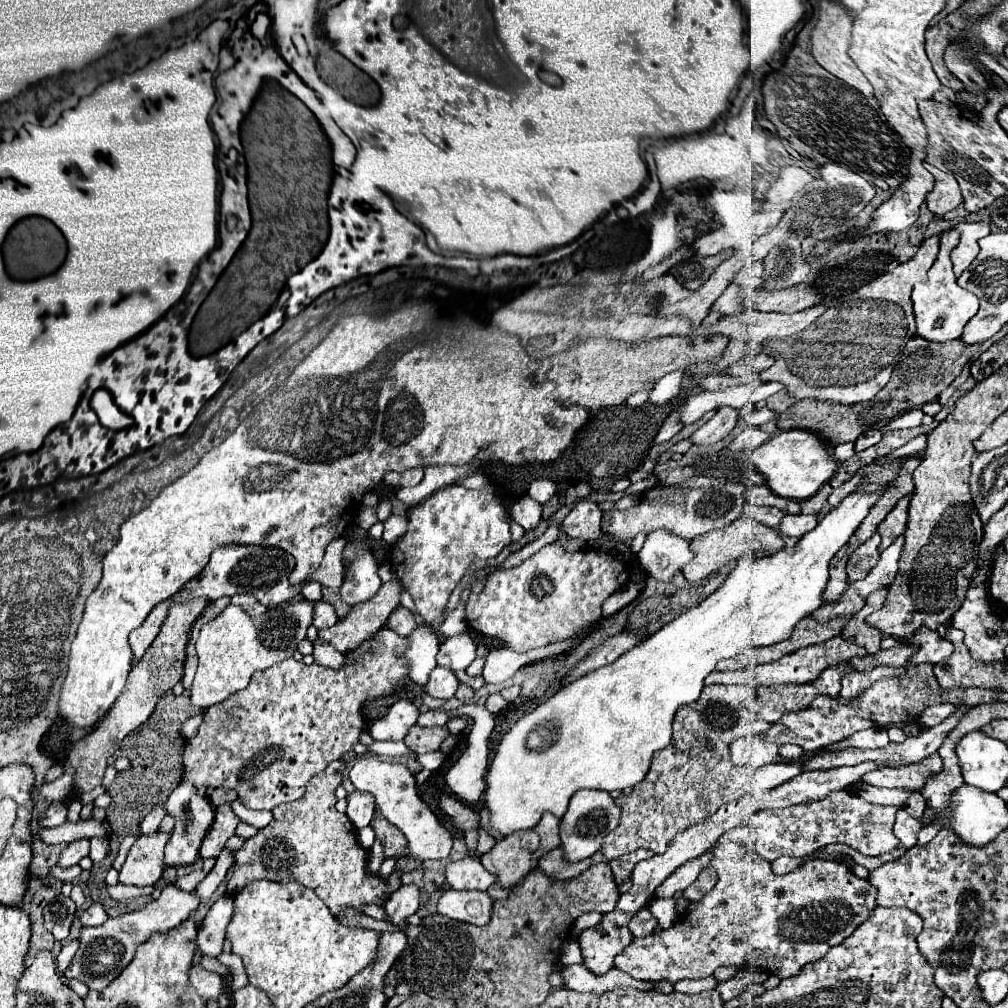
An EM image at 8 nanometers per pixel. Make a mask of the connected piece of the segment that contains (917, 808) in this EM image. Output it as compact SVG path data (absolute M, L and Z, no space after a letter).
M912 792L910 796L908 796L908 800L906 800L906 804L904 804L904 810L910 814L910 816L914 816L914 818L922 818L922 814L924 814L924 798L922 798L922 794L920 792Z

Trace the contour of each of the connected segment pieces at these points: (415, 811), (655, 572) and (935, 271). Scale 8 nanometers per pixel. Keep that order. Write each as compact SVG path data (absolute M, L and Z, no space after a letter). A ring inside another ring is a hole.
M366 754L366 756L360 756L352 766L350 780L356 786L356 790L374 796L376 810L406 836L408 844L406 844L404 856L410 856L416 860L436 860L436 858L446 858L450 854L452 836L438 822L434 812L428 808L428 804L420 800L416 792L414 776L404 764L396 764L396 762Z
M666 530L650 532L638 552L640 566L658 582L670 582L692 558L688 542Z
M956 228L944 230L940 234L940 252L936 262L928 270L928 280L924 284L916 284L912 291L916 336L926 338L930 342L948 342L960 338L968 320L978 312L978 298L972 292L958 286L952 270L950 252L956 248L958 240L960 240L960 232ZM936 320L942 320L942 326L936 326Z

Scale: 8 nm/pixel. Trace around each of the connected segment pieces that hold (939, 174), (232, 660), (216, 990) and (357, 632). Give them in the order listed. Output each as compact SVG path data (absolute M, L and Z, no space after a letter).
M926 164L926 170L934 176L934 188L932 192L926 196L926 206L934 216L944 216L946 212L954 210L958 204L962 204L962 192L960 186L956 182L956 178L952 178L952 174L946 174L930 164Z
M302 600L270 608L266 614L252 618L240 606L230 604L218 618L204 624L196 642L198 670L192 682L192 704L210 708L224 702L230 694L244 690L256 670L266 670L276 662L290 658L300 640L306 638L306 628L312 624L314 602Z
M192 966L190 970L190 984L196 988L202 1000L218 1000L222 992L222 978L216 972L208 972L202 966Z
M396 578L382 584L378 594L370 602L354 606L346 618L338 620L336 626L320 630L318 636L324 642L330 642L342 654L354 650L360 642L374 636L388 620L392 610L400 604L402 586Z

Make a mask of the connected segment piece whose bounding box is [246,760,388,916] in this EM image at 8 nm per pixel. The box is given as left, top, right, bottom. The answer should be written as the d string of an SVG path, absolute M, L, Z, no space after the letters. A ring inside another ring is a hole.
M336 760L332 762L324 772L316 774L308 786L306 786L306 794L296 800L296 802L288 802L288 804L280 804L276 806L274 818L272 822L258 830L256 836L252 836L250 840L250 882L256 880L272 880L272 882L280 882L280 880L290 880L294 878L298 884L308 886L312 890L316 890L316 894L324 900L324 904L330 908L330 912L336 914L344 914L348 908L354 908L358 912L362 912L364 906L368 904L380 904L388 898L388 886L386 882L368 872L368 852L358 844L358 830L352 826L352 822L348 820L346 814L340 814L334 806L336 806L336 798L334 798L334 790L342 784L342 768L346 768L346 762ZM274 856L280 856L280 860L288 860L286 864L290 864L288 868L272 868L270 862L274 860Z

